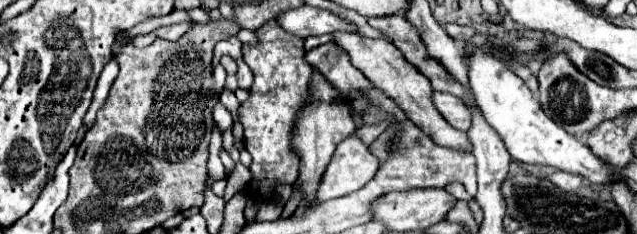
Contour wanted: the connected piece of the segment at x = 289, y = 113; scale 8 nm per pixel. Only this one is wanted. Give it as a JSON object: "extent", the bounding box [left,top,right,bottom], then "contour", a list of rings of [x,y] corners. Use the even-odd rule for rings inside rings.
{"extent":[239,19,313,197],"contour":[[[273,19],[257,29],[257,37],[257,47],[243,45],[243,59],[251,67],[255,83],[251,87],[251,97],[239,107],[239,121],[245,129],[245,149],[253,157],[249,167],[253,173],[249,193],[269,197],[279,181],[293,185],[297,179],[299,157],[295,151],[291,151],[291,137],[295,119],[305,107],[307,93],[311,93],[307,81],[313,77],[313,67],[303,61],[303,39],[287,35],[277,23],[273,23]]]}

